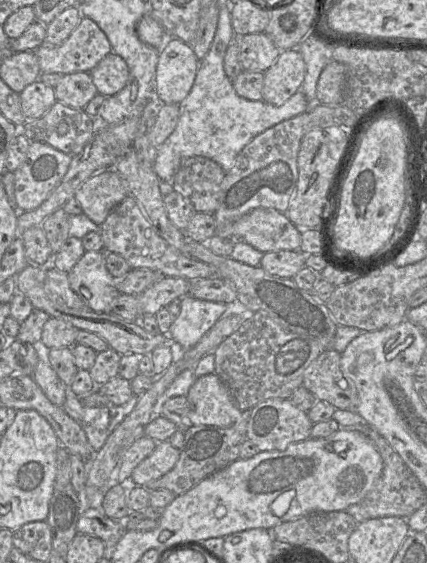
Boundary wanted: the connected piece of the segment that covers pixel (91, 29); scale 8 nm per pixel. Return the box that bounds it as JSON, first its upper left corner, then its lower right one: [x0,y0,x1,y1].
[34,16,111,75]

